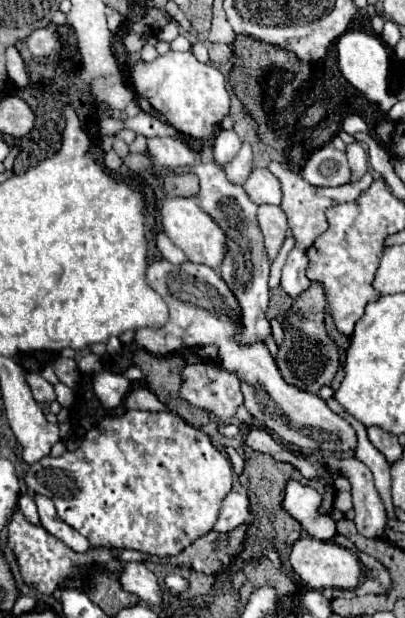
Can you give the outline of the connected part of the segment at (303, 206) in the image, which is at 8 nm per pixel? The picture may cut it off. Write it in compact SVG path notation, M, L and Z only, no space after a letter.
M269 162L267 166L271 170L271 174L275 174L281 182L281 190L283 190L283 200L281 200L281 208L283 212L287 214L289 218L289 228L297 240L297 246L307 250L317 236L321 236L327 228L329 228L329 222L325 218L325 212L327 208L335 206L335 204L343 204L343 202L353 202L357 200L371 184L373 184L373 176L367 172L361 180L357 182L349 182L349 184L343 184L343 186L335 186L335 188L317 188L317 186L309 186L309 182L305 182L301 178L301 174L295 174L291 172L289 168L285 168L283 164L279 162Z

